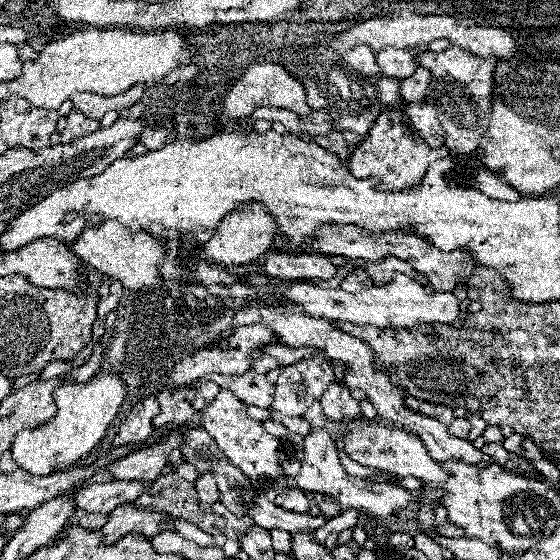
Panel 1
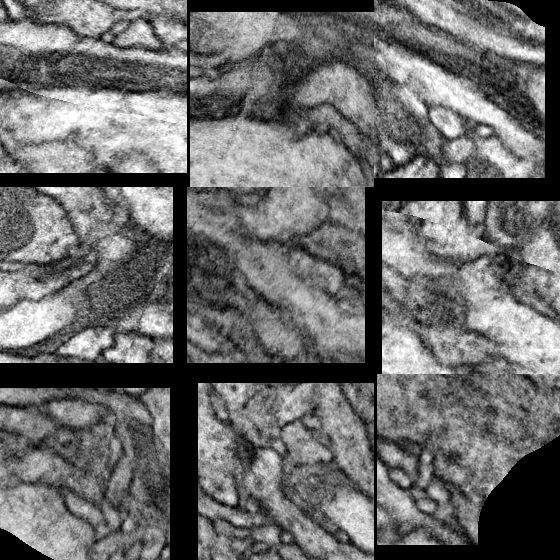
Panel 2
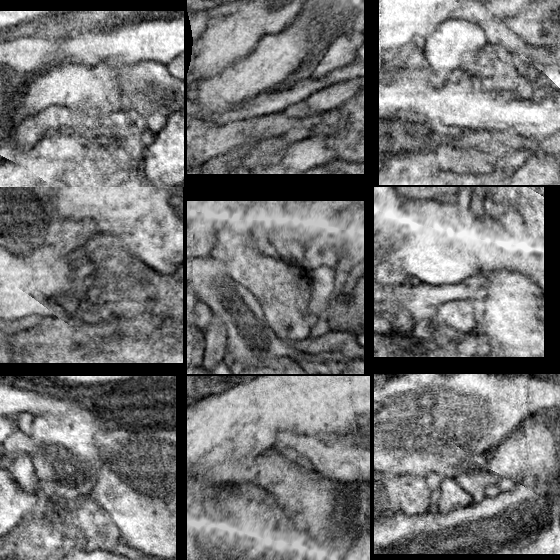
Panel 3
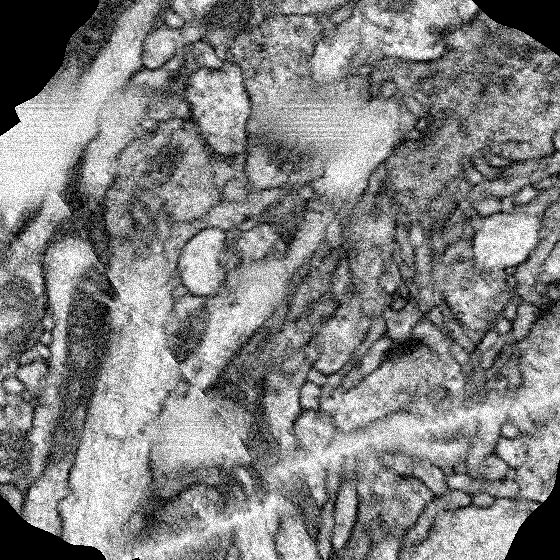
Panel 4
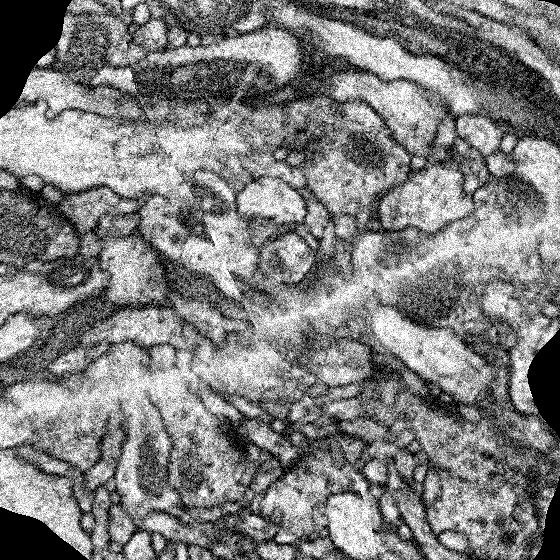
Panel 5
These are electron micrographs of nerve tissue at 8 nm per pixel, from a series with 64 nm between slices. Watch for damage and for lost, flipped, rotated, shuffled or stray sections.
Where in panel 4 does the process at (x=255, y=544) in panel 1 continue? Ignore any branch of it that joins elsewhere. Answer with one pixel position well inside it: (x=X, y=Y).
(x=510, y=451)

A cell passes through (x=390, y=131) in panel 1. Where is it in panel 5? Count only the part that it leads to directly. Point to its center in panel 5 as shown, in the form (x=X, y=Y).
(x=432, y=197)

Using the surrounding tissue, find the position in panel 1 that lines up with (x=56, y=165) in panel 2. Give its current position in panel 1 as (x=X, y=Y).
(x=36, y=268)

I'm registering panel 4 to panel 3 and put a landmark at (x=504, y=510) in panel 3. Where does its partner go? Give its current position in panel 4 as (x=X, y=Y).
(x=68, y=336)

